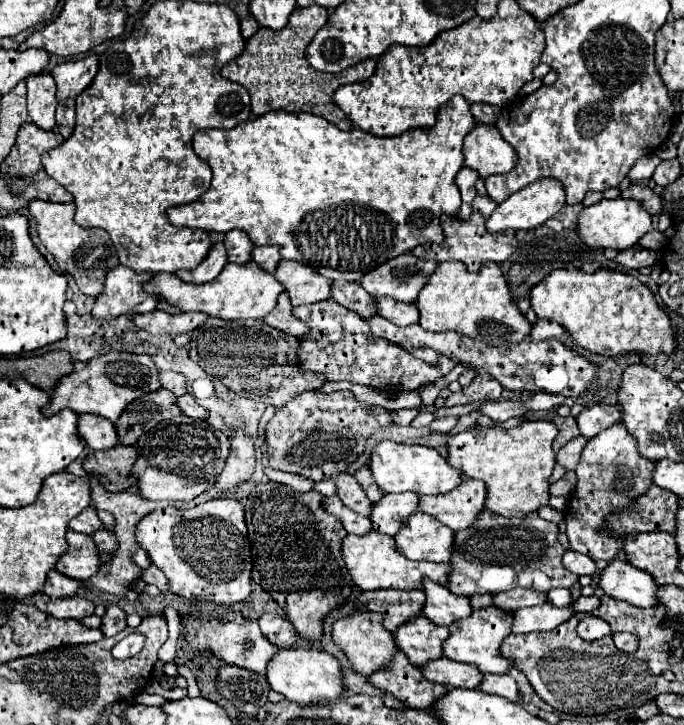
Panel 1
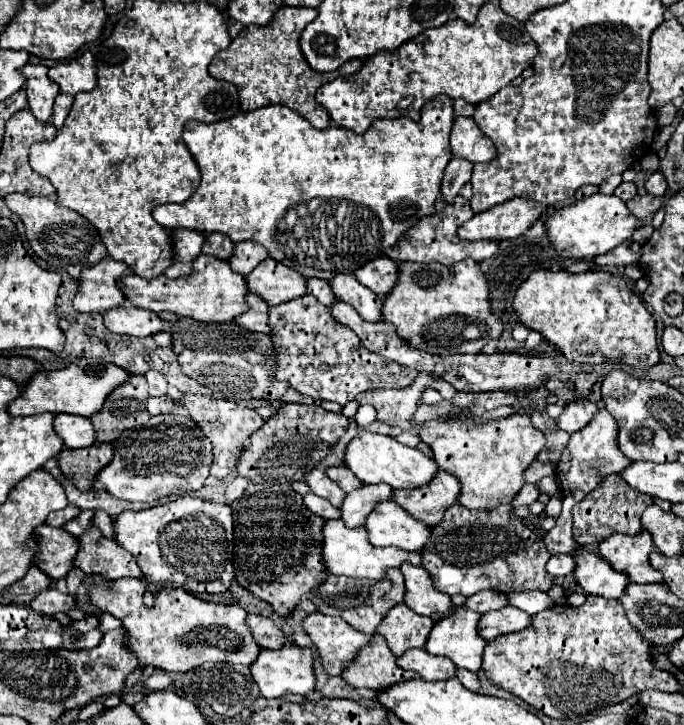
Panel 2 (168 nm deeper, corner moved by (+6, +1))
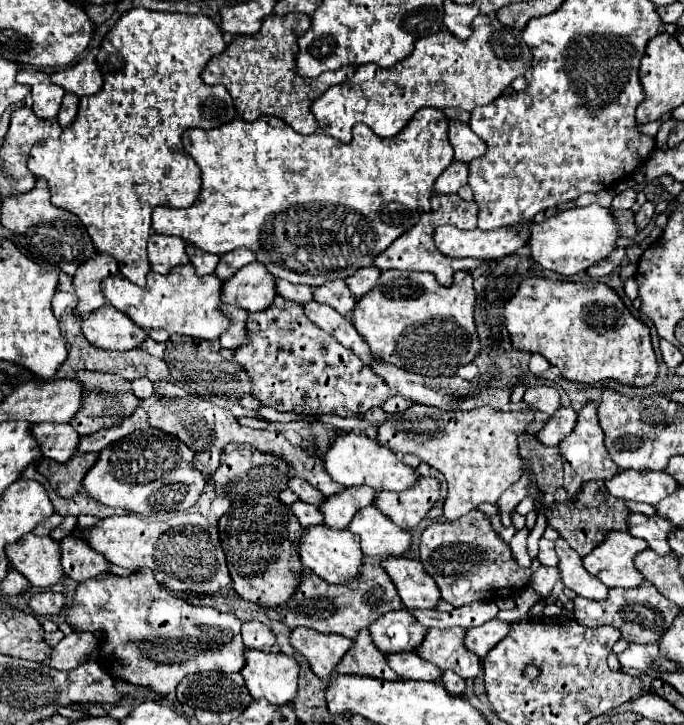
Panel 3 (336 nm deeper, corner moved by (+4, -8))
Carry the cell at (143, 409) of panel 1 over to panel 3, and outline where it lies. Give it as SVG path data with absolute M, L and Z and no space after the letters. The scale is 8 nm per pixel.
M78 371L74 381L82 383L84 387L84 403L80 405L80 411L76 411L74 419L70 425L80 433L80 435L92 435L94 431L100 431L102 427L112 427L124 421L134 413L138 407L140 399L130 393L130 383L126 379L116 381L120 375L110 375L110 373L96 373L96 371Z

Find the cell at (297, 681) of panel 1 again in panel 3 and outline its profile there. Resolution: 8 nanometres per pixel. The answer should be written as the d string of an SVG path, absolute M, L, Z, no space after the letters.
M246 649L246 663L240 671L252 699L268 699L272 705L290 703L298 691L298 663L284 653L262 653L256 649Z

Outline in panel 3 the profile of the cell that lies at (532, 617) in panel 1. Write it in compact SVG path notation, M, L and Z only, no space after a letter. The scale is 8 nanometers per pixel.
M492 619L480 627L468 629L464 635L464 647L468 647L468 651L472 651L480 659L484 659L488 655L488 651L500 639L504 639L508 635L508 631L510 631L510 623L504 623L500 619Z

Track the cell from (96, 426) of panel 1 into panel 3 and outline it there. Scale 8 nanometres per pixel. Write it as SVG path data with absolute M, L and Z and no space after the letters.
M36 423L30 425L30 433L34 435L34 439L38 439L42 457L56 463L66 463L80 443L80 435L68 423Z

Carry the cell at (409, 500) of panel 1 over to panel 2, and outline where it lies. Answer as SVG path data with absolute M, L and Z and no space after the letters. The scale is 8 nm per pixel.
M372 484L372 486L362 486L360 490L354 490L346 494L344 504L340 506L342 520L350 528L360 528L366 524L366 514L378 506L378 502L392 500L394 488L386 484Z

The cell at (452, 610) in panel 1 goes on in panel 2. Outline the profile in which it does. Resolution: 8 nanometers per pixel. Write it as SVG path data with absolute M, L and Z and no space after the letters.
M402 564L400 570L406 580L404 604L408 608L412 608L416 614L422 614L422 616L446 614L452 610L452 598L434 590L430 574L422 566Z

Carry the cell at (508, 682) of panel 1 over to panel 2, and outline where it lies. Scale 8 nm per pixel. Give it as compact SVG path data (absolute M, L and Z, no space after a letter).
M458 670L458 678L460 678L460 682L462 682L468 690L472 690L472 692L480 692L480 680L478 680L478 676L476 676L474 672Z

